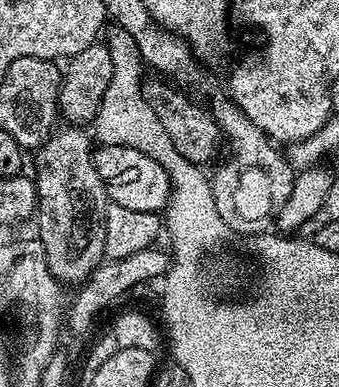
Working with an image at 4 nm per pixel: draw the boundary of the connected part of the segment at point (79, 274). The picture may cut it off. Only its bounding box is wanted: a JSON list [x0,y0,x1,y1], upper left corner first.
[33,124,108,287]

